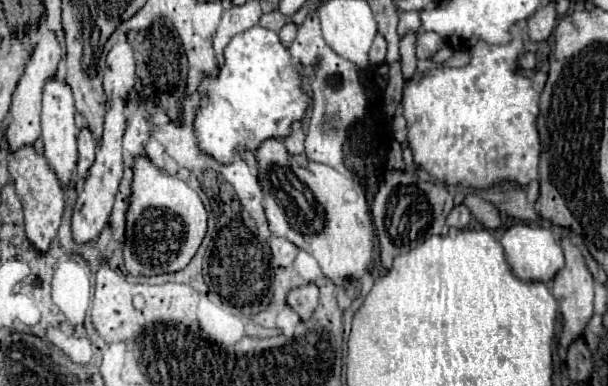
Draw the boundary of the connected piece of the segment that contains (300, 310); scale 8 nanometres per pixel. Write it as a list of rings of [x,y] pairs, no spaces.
[[[304,284],[300,288],[294,288],[288,292],[288,304],[292,310],[302,318],[310,320],[318,306],[318,286],[316,284]]]

